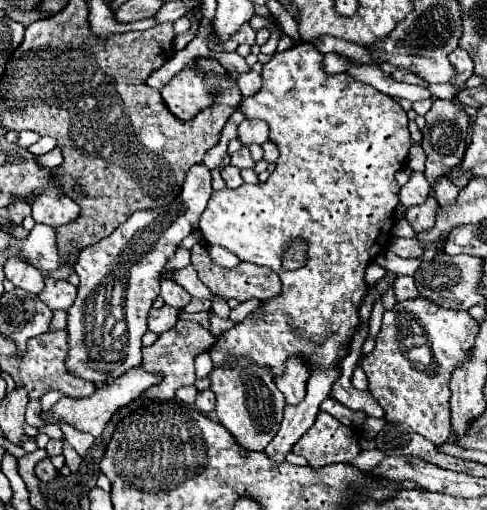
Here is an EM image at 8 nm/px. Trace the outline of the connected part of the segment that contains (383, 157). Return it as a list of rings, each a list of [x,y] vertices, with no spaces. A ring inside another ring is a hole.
[[[309,42],[309,44],[297,44],[285,52],[275,52],[271,56],[271,60],[263,66],[263,86],[257,94],[249,96],[249,98],[243,98],[239,108],[241,112],[245,114],[247,120],[263,120],[267,126],[269,126],[269,142],[273,142],[277,146],[277,150],[281,152],[277,162],[275,162],[275,170],[271,172],[269,180],[265,184],[241,184],[239,188],[235,190],[221,190],[221,192],[213,192],[211,200],[209,200],[209,206],[205,208],[205,212],[201,214],[201,222],[199,222],[199,228],[205,236],[205,240],[209,244],[219,244],[219,246],[225,246],[227,250],[231,250],[233,254],[237,254],[243,262],[253,262],[253,264],[261,264],[261,266],[269,266],[269,268],[275,268],[275,272],[279,274],[281,282],[283,282],[283,292],[273,298],[273,300],[267,300],[263,302],[263,308],[265,308],[265,316],[261,322],[253,322],[249,318],[245,318],[241,324],[233,326],[231,330],[227,330],[219,342],[211,348],[211,360],[215,360],[215,364],[221,364],[227,356],[227,354],[235,354],[235,356],[247,356],[251,358],[253,362],[261,364],[261,366],[271,366],[273,374],[279,376],[283,372],[283,364],[285,364],[285,358],[289,358],[291,354],[301,354],[303,358],[307,358],[307,362],[311,364],[311,368],[329,368],[329,366],[335,366],[339,364],[341,358],[347,356],[347,344],[349,344],[349,338],[359,322],[359,304],[363,302],[365,294],[367,294],[367,284],[363,280],[363,274],[365,274],[365,268],[369,262],[373,262],[379,254],[383,254],[387,248],[389,248],[389,242],[391,242],[391,230],[393,230],[393,222],[395,222],[395,206],[397,206],[397,182],[395,182],[395,172],[401,170],[405,166],[405,160],[407,160],[407,154],[409,154],[409,146],[411,146],[411,136],[409,136],[409,130],[407,130],[407,114],[405,110],[399,106],[399,102],[387,94],[381,94],[379,90],[373,90],[373,86],[369,84],[363,84],[359,80],[355,80],[351,74],[343,72],[343,74],[327,74],[323,70],[323,54]],[[301,238],[303,242],[307,242],[309,246],[309,256],[307,256],[307,262],[305,266],[297,268],[297,270],[285,270],[283,268],[283,256],[289,248],[289,242],[291,240],[297,240]]]

